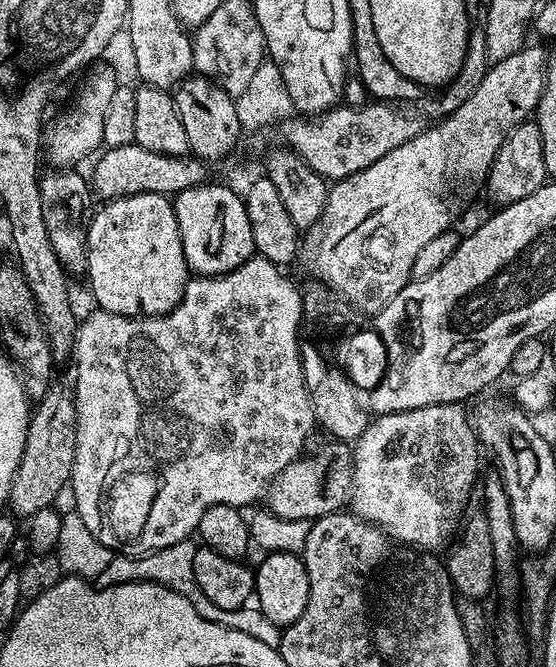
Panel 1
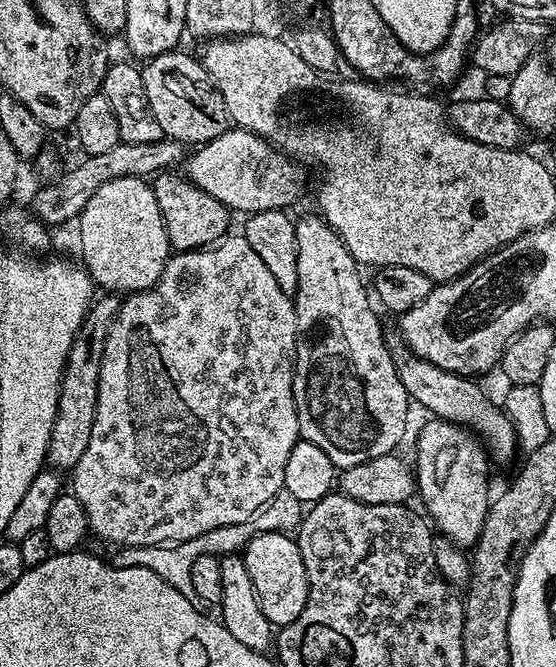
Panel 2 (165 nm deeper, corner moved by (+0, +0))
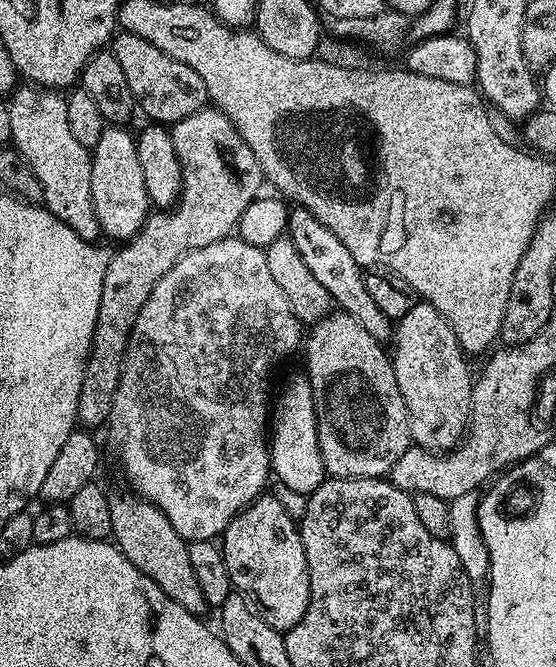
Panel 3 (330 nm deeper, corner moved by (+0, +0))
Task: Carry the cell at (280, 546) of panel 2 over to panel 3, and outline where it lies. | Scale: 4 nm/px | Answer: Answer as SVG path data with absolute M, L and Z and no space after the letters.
M274 494L257 496L224 527L222 551L233 589L248 597L269 626L283 634L304 617L310 586L300 529Z

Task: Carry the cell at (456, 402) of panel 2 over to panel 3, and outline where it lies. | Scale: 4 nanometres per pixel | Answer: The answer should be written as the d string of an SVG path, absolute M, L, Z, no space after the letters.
M296 206L289 211L286 235L292 239L294 246L298 246L302 262L306 262L310 274L314 274L314 278L326 289L326 294L330 294L333 305L339 311L350 314L354 322L359 322L368 331L370 338L381 342L393 339L393 321L389 320L386 314L382 314L382 310L378 310L370 290L366 290L360 264L354 262L350 250L346 250L346 246L342 246L342 242L338 242L338 238L334 238L334 234L326 230L326 226L322 226L322 222L318 222L318 218L310 214L310 210Z

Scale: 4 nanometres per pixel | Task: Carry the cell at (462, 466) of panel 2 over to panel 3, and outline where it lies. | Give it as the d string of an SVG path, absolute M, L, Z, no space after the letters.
M418 302L410 314L395 321L390 359L398 390L406 402L409 437L421 448L455 448L468 431L474 376L468 373L469 361L454 330L433 304Z

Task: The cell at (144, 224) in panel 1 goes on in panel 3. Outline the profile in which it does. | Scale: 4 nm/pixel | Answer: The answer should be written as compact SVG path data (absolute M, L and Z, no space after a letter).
M124 126L105 127L102 138L98 138L96 147L91 149L92 165L90 166L90 194L94 214L100 223L101 233L116 242L127 242L138 234L138 230L150 215L150 205L146 194L146 181L142 178L142 165L138 163L136 136L128 133Z

